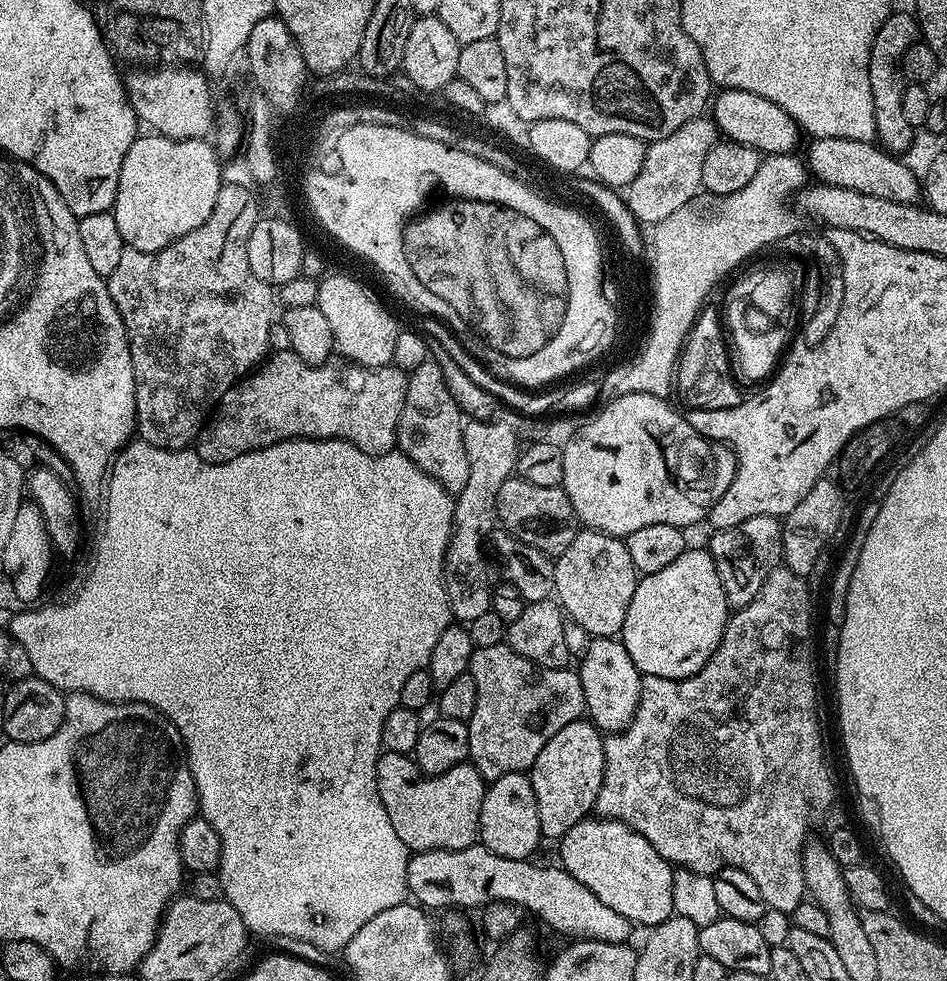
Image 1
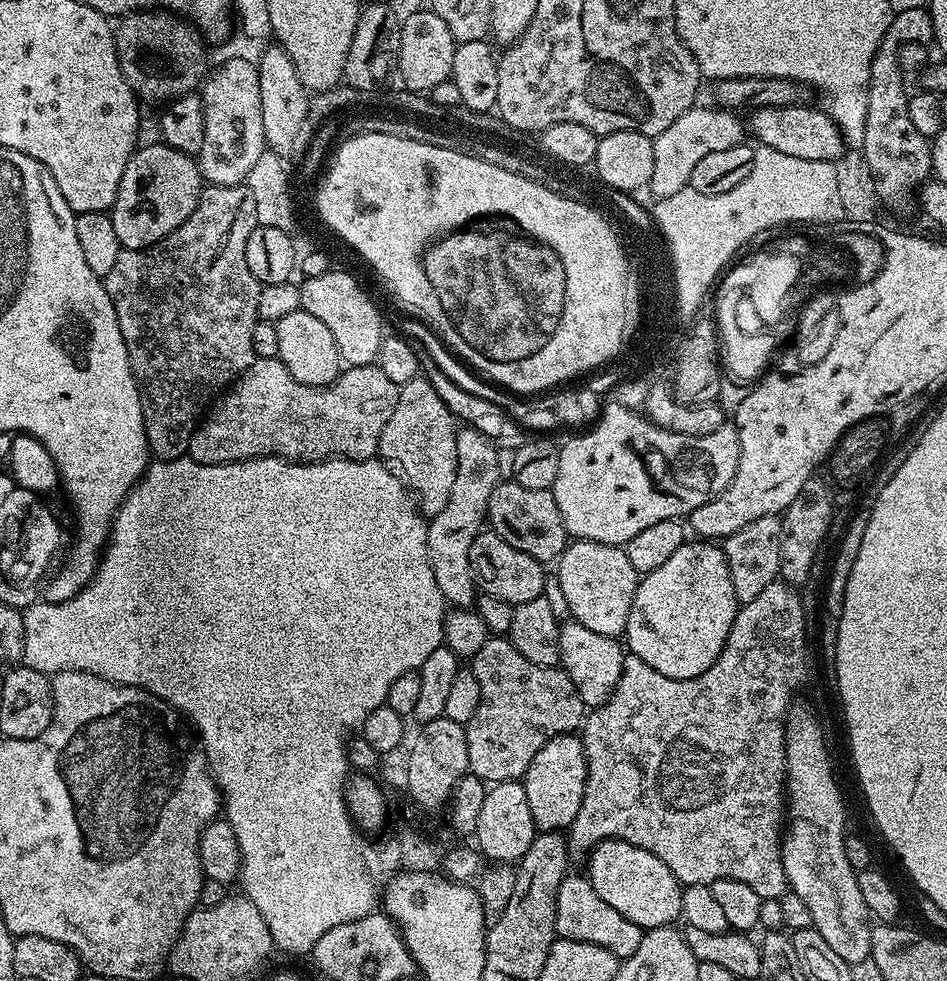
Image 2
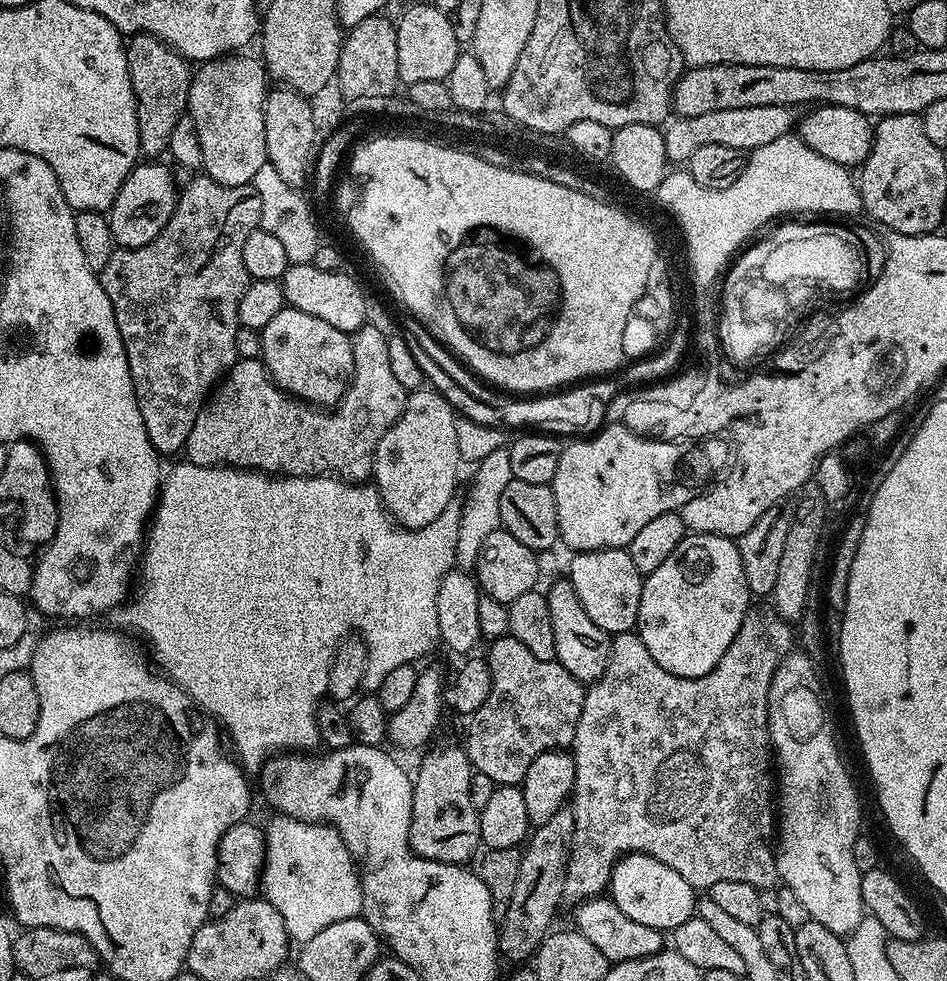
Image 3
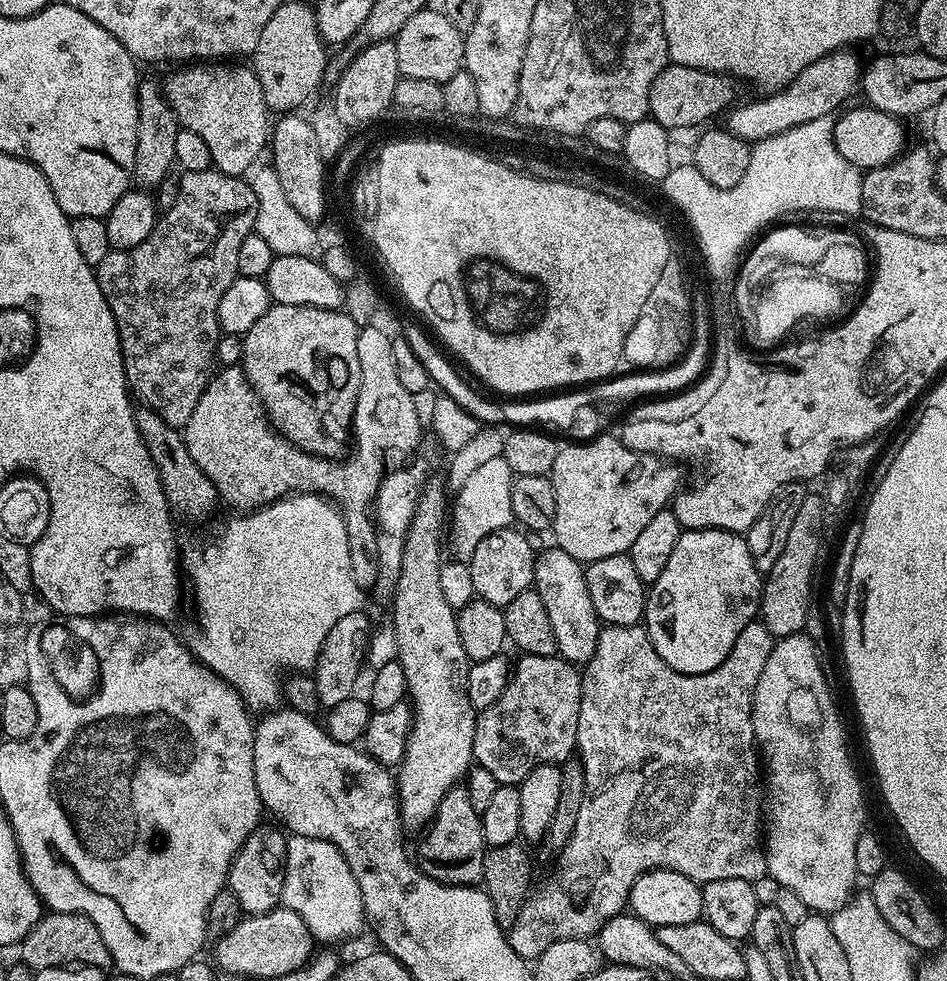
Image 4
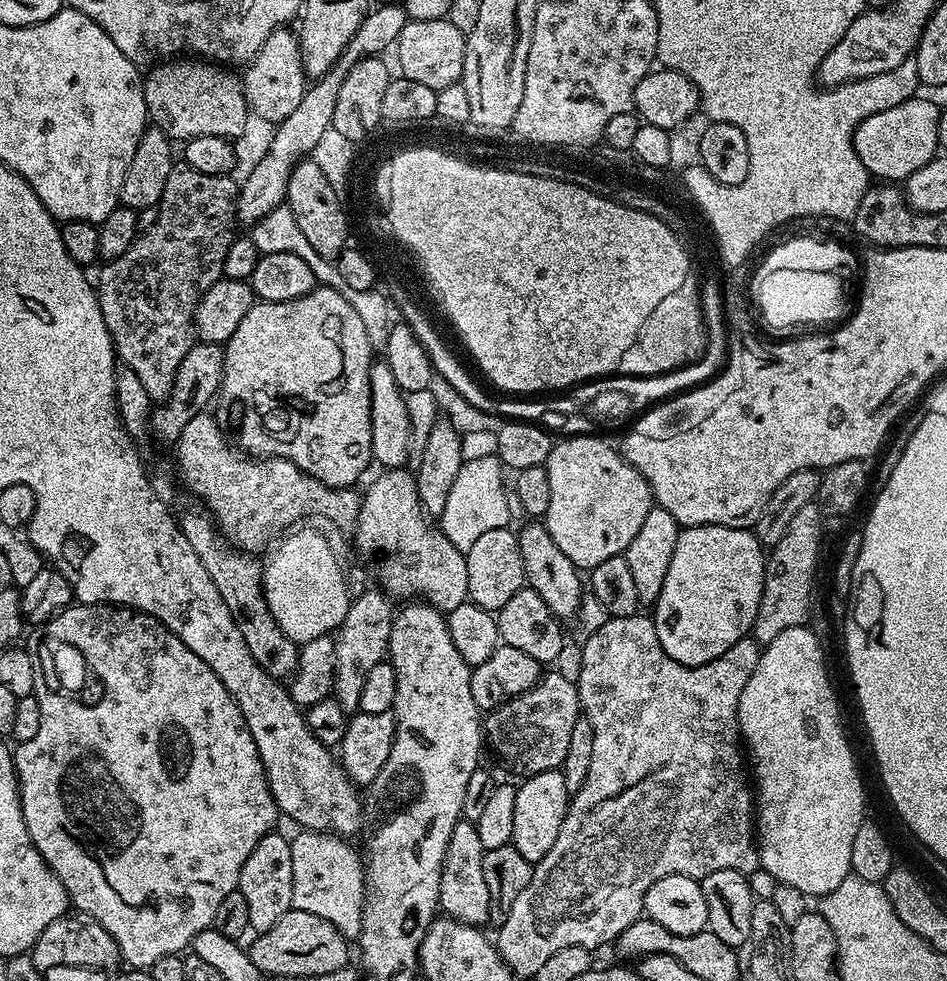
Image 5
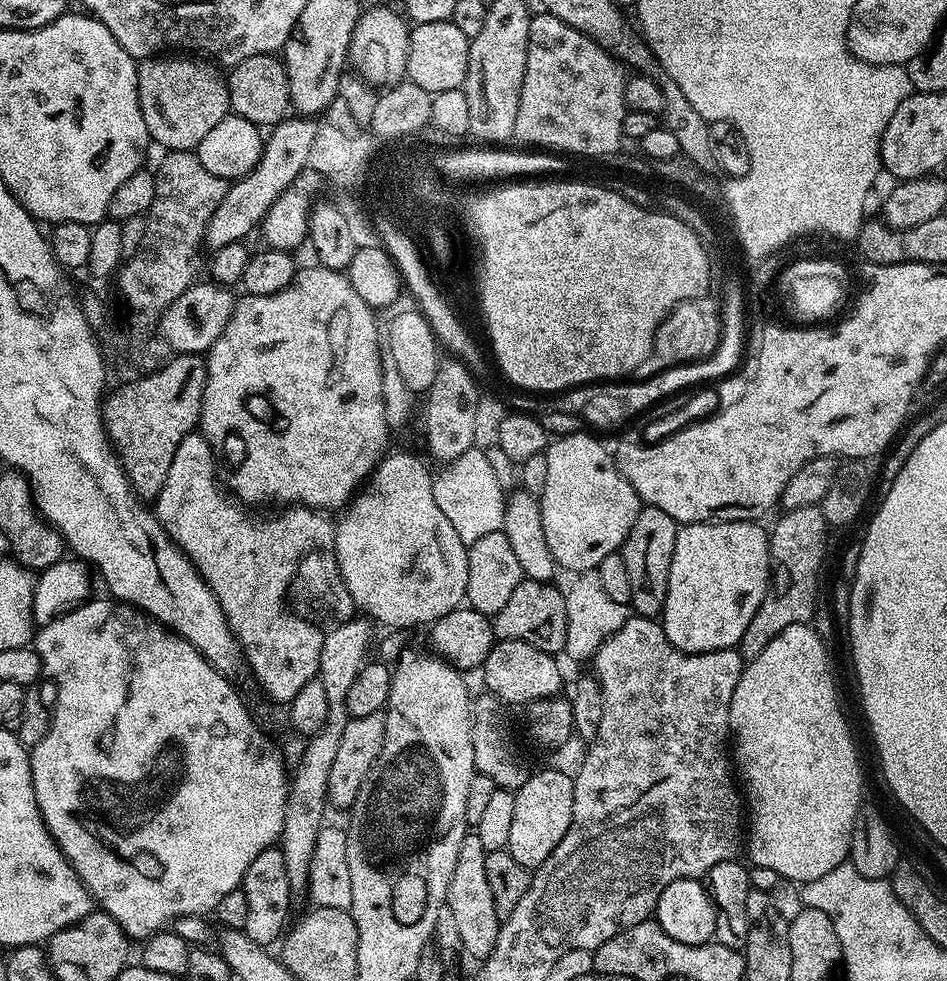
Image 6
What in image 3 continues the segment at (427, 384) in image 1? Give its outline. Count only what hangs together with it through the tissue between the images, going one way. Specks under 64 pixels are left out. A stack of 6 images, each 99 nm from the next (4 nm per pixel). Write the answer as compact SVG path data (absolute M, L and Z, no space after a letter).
M425 386L407 393L402 414L382 434L372 459L374 486L380 492L384 509L401 528L430 526L453 503L456 479L462 468L455 429L457 419L446 398Z

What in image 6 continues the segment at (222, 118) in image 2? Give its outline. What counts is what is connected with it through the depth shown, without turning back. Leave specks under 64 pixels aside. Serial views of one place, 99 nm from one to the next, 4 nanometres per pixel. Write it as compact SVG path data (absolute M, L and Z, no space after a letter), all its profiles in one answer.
M166 54L149 57L137 67L139 104L149 139L168 152L193 151L207 131L216 126L230 110L227 79L221 69L206 60L201 61L199 67L192 60L195 59L180 54Z

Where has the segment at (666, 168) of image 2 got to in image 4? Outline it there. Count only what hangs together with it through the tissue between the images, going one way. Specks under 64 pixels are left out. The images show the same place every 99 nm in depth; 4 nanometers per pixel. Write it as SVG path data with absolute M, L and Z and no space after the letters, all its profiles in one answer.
M841 50L826 54L810 62L810 66L801 70L788 87L761 95L764 96L761 100L754 100L750 104L737 103L726 116L728 131L743 140L759 142L769 140L772 136L780 136L786 130L802 126L811 120L831 117L837 110L845 107L844 99L852 91L857 91L860 82L862 60L860 64L859 58L852 52L855 51Z

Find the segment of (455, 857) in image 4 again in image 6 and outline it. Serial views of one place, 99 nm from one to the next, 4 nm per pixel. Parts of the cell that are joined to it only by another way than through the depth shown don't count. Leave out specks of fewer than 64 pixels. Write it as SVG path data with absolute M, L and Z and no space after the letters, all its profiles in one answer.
M467 833L459 848L457 865L454 866L454 875L450 880L450 886L447 887L445 900L447 913L452 918L461 944L467 954L476 959L476 962L486 960L493 952L502 923L494 906L495 896L491 893L490 884L487 881L486 856L487 852L476 834Z

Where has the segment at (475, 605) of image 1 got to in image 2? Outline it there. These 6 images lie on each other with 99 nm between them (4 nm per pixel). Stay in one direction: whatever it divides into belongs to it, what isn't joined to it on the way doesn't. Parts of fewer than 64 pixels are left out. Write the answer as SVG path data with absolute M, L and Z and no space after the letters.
M461 427L456 434L456 449L456 483L445 509L429 521L427 548L438 590L442 590L445 601L452 608L472 608L478 595L478 585L470 566L470 546L474 546L474 538L485 527L490 494L496 489L502 472L496 463L497 445L492 438L477 429Z

